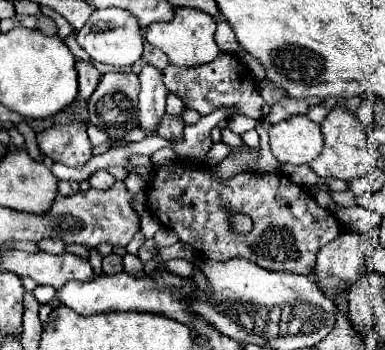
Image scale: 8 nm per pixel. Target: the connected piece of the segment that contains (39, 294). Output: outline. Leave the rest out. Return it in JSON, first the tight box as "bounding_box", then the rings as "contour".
{"bounding_box":[34,285,56,303],"contour":[[[46,285],[34,289],[34,297],[38,303],[50,303],[54,299],[54,295],[56,295],[56,291],[52,287],[46,287]]]}

